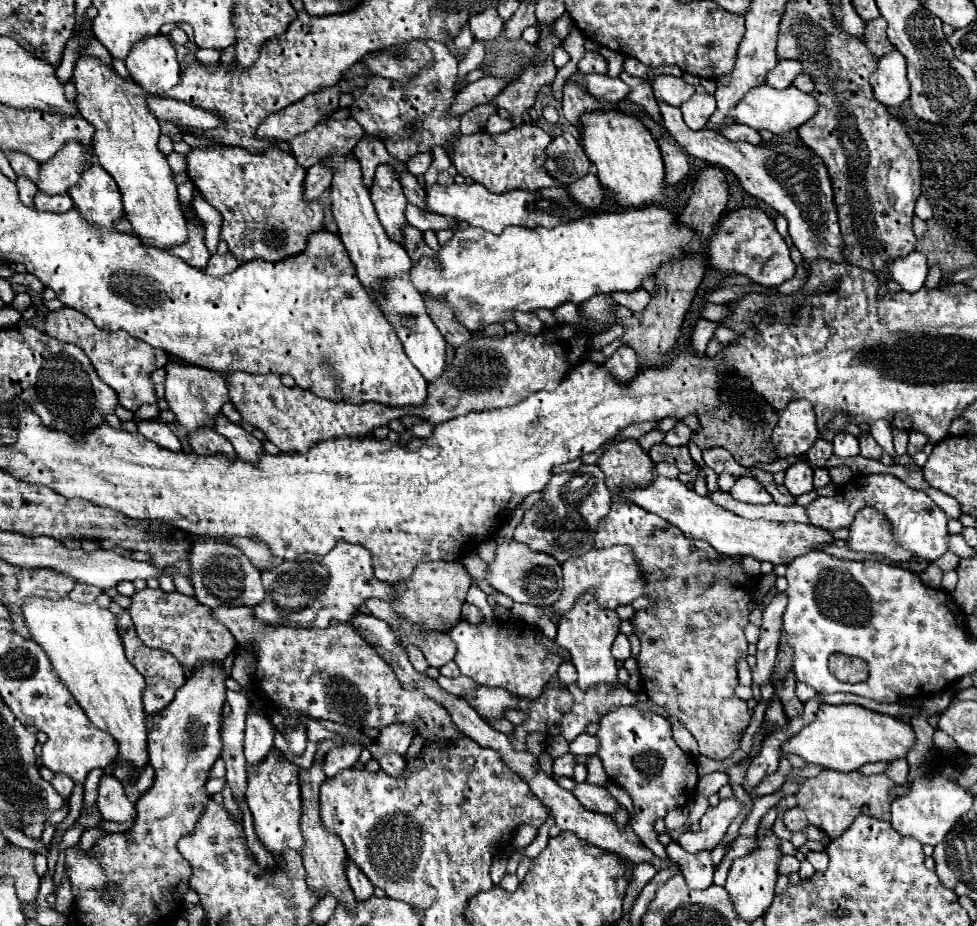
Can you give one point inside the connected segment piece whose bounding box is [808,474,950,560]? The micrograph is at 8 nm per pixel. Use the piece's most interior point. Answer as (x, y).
(920, 527)

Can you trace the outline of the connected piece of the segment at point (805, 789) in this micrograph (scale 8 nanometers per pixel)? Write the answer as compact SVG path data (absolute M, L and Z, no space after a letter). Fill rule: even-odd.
M824 770L816 778L808 778L802 782L800 790L796 792L796 806L804 810L810 826L820 828L834 840L844 830L848 830L854 818L860 814L866 814L878 820L890 820L890 804L892 804L894 788L896 788L896 782L890 780L886 774L866 776L860 772L840 774L836 770Z

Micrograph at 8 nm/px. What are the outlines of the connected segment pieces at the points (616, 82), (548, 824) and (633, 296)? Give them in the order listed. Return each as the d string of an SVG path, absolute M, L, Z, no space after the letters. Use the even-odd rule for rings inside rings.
M584 74L584 88L598 100L618 104L628 96L628 86L620 78L608 78L606 74Z
M552 816L540 826L540 830L538 830L538 836L534 838L534 842L530 844L530 846L526 846L520 854L524 856L524 858L536 858L544 848L546 848L546 844L548 844L548 840L550 840L550 836L548 836L548 830L554 826L554 819Z
M638 288L634 292L616 292L616 294L612 294L612 300L620 306L626 306L626 308L638 312L638 310L646 308L646 304L650 300L650 294L644 288Z

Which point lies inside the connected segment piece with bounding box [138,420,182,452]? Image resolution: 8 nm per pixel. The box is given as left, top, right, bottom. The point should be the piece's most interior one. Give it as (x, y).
(156, 431)

